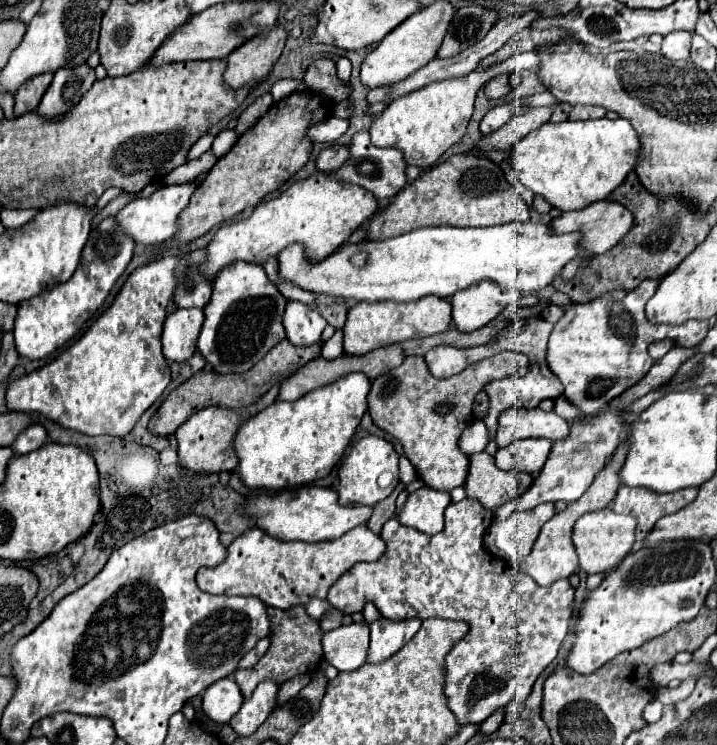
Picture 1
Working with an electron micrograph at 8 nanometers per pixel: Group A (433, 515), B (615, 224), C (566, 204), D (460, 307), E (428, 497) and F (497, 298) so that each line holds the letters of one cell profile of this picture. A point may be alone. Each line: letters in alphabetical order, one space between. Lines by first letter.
A E
B
C
D F

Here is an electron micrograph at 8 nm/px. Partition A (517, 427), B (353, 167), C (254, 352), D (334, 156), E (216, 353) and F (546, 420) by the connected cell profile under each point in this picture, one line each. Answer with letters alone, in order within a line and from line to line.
A F
B
C E
D

